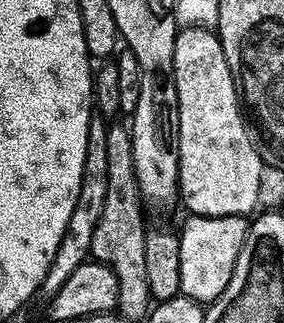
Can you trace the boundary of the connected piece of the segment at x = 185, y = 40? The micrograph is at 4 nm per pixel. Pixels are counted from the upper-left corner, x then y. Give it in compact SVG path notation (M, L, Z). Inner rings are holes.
M183 28L175 48L175 79L179 97L179 193L182 205L191 209L196 218L224 218L251 216L260 209L259 193L263 190L265 167L255 147L255 138L249 129L239 93L225 60L225 48L218 33L207 28Z

